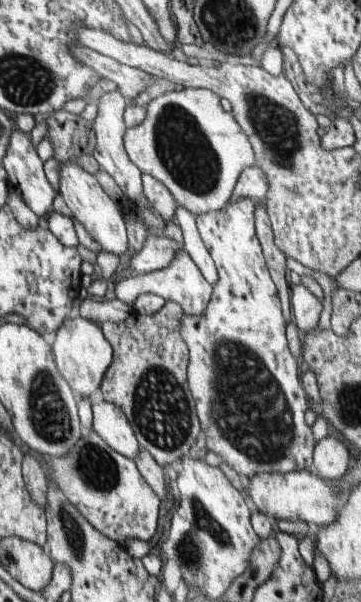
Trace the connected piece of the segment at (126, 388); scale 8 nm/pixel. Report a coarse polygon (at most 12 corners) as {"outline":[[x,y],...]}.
{"outline":[[179,305],[102,322],[98,396],[165,468],[201,431]]}

